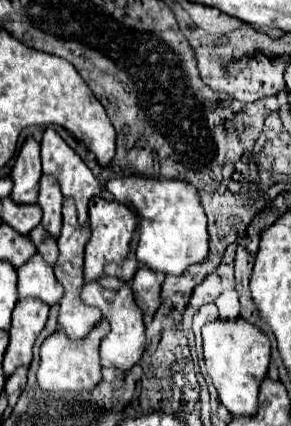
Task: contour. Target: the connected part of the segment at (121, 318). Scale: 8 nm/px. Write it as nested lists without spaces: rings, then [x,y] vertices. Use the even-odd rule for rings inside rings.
[[[101,277],[101,281],[85,283],[81,297],[87,305],[99,307],[111,325],[111,331],[101,339],[101,363],[105,367],[113,365],[121,371],[131,369],[145,351],[145,323],[141,309],[137,309],[137,303],[133,301],[133,289],[129,289],[129,283],[119,277]]]

